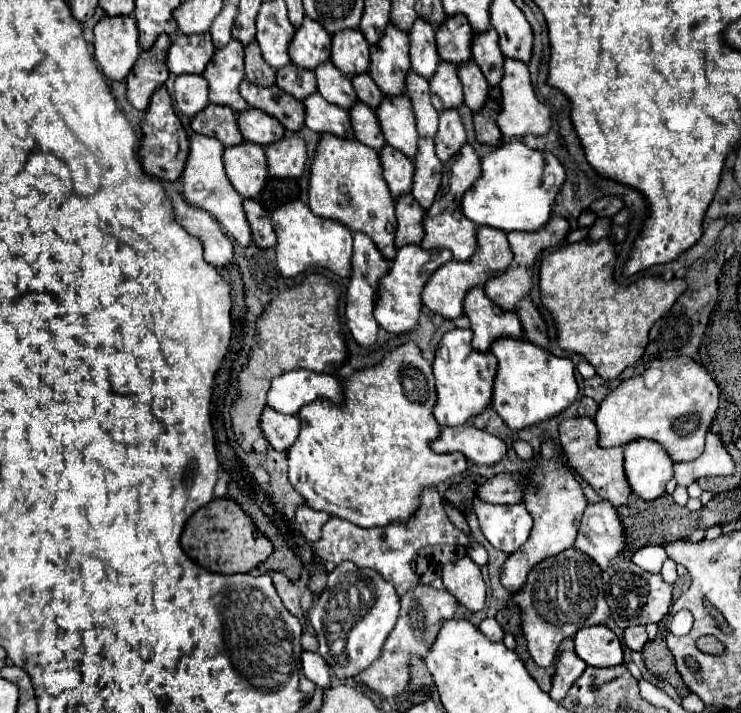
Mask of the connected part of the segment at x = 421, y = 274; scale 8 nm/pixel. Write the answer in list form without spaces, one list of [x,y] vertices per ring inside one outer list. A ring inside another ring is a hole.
[[[419,245],[399,247],[395,259],[391,261],[391,269],[387,271],[385,277],[379,279],[379,285],[377,285],[377,303],[375,303],[375,309],[373,309],[377,323],[385,331],[395,333],[395,335],[411,331],[419,321],[421,291],[423,291],[427,279],[433,275],[435,269],[439,269],[443,263],[447,263],[451,259],[453,257],[451,257],[449,249],[427,251],[427,249],[421,249]]]

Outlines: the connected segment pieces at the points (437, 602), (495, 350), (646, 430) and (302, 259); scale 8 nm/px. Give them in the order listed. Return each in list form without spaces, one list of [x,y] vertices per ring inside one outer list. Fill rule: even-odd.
[[[417,585],[413,589],[409,589],[403,597],[401,597],[401,611],[399,611],[399,619],[393,627],[393,631],[389,633],[387,641],[385,641],[385,649],[381,659],[377,659],[369,669],[365,669],[361,675],[357,673],[353,679],[359,683],[365,683],[367,687],[371,687],[375,693],[383,695],[383,697],[397,697],[401,695],[407,685],[409,685],[409,655],[419,655],[423,657],[429,651],[429,645],[433,641],[433,637],[437,635],[437,629],[441,625],[441,619],[449,619],[455,615],[457,609],[457,599],[445,591],[445,589],[435,589],[431,585]]]
[[[499,337],[493,341],[491,353],[499,361],[491,405],[511,431],[551,419],[575,401],[579,387],[571,359],[555,357],[543,347],[513,337]]]
[[[691,357],[655,359],[651,365],[615,387],[599,405],[595,425],[601,447],[623,447],[637,439],[657,441],[675,461],[693,461],[705,449],[705,433],[719,407],[719,389],[701,363]],[[653,369],[659,371],[653,383]]]
[[[289,201],[277,207],[271,213],[271,223],[277,233],[277,267],[285,277],[295,277],[297,273],[305,271],[311,265],[319,265],[331,269],[339,277],[349,277],[351,273],[351,247],[353,247],[353,233],[339,221],[325,219],[315,215],[303,201]]]

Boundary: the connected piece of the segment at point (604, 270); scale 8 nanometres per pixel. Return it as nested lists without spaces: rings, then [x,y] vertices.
[[[587,239],[563,245],[555,253],[543,257],[539,267],[539,293],[543,307],[551,313],[555,327],[557,327],[557,345],[565,351],[581,353],[597,371],[597,375],[605,381],[617,379],[625,367],[639,361],[647,347],[647,333],[651,325],[661,319],[677,301],[677,297],[685,291],[687,283],[683,279],[666,281],[661,276],[648,276],[629,285],[621,287],[613,281],[613,267],[615,267],[615,249],[611,239],[601,239],[591,243]]]

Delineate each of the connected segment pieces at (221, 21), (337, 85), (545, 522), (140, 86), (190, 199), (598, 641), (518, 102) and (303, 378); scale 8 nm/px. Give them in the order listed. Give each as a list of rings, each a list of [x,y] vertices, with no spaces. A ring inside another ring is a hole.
[[[225,3],[223,9],[221,9],[221,13],[217,15],[217,19],[213,21],[209,33],[211,33],[213,43],[215,43],[217,49],[221,49],[221,45],[229,43],[229,39],[231,39],[231,27],[233,27],[235,17],[237,17],[237,7]]]
[[[323,61],[315,69],[315,75],[317,75],[317,89],[329,103],[349,109],[357,101],[357,95],[353,93],[351,77],[345,77],[345,73],[341,73],[333,65],[333,61]]]
[[[551,437],[543,439],[537,467],[531,471],[531,475],[527,475],[527,481],[523,487],[523,503],[531,513],[535,525],[531,529],[529,539],[515,553],[511,553],[503,565],[501,583],[511,593],[521,589],[531,565],[537,565],[537,561],[543,561],[545,557],[551,557],[555,553],[561,553],[573,547],[573,541],[577,535],[577,521],[581,519],[581,513],[585,511],[585,505],[587,505],[587,499],[583,495],[579,481],[571,473],[569,465],[563,463],[561,447]]]
[[[159,35],[151,49],[141,51],[137,63],[127,75],[127,99],[139,111],[147,109],[153,91],[167,81],[169,69],[165,63],[165,53],[169,45],[169,35]]]
[[[193,133],[191,137],[191,149],[189,149],[189,157],[181,175],[181,183],[183,183],[183,199],[195,207],[205,209],[207,213],[211,213],[219,225],[241,245],[247,247],[251,243],[251,229],[247,223],[247,217],[243,213],[243,197],[233,189],[231,181],[225,175],[223,169],[223,145],[221,141],[217,141],[215,137],[207,137],[207,135],[199,135]]]
[[[583,627],[575,633],[575,653],[593,667],[615,667],[623,663],[623,647],[617,635],[605,627]]]
[[[505,57],[503,63],[503,79],[499,83],[501,89],[501,111],[497,115],[497,125],[501,129],[501,133],[505,137],[513,137],[513,139],[521,139],[525,135],[545,135],[551,127],[551,113],[549,109],[537,101],[531,79],[529,79],[529,71],[527,65],[523,61],[515,61]]]
[[[293,369],[273,377],[267,391],[267,405],[285,415],[295,415],[301,405],[309,405],[315,399],[331,399],[341,403],[341,381],[335,375],[315,373],[307,369]]]

